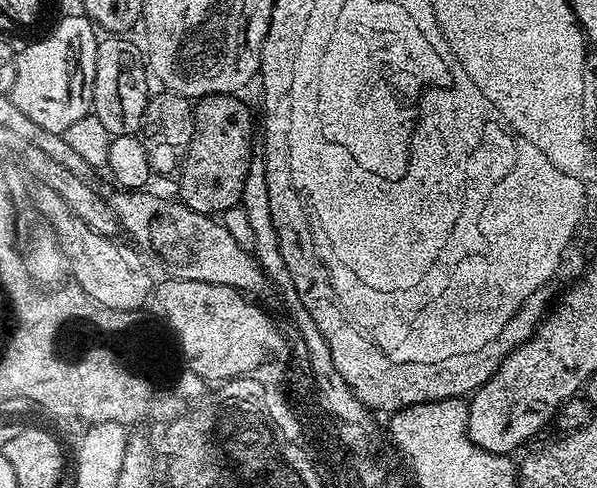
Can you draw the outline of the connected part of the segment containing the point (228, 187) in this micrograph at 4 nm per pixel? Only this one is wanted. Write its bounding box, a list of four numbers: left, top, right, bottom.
[177,95,257,217]

